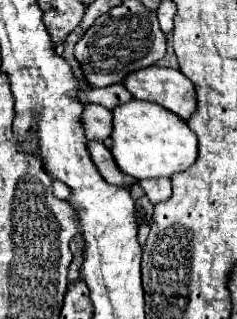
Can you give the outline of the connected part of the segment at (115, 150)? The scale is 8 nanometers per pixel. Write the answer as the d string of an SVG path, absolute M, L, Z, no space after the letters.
M130 100L126 104L118 104L112 110L112 156L118 168L132 176L134 180L144 178L170 178L176 172L182 172L194 164L198 156L198 142L188 124L168 112L166 108L154 102Z

